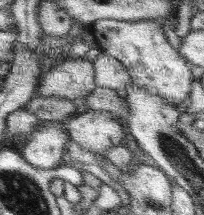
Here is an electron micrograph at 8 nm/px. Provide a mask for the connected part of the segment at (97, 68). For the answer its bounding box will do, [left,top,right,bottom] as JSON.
[93,51,133,90]

